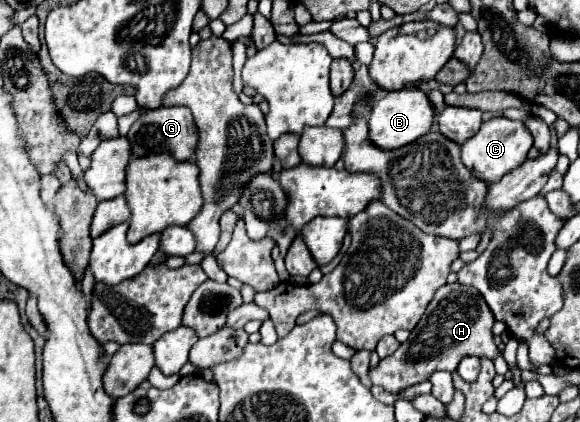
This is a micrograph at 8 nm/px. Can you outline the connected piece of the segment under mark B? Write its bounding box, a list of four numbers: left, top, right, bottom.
[368,86,436,148]

